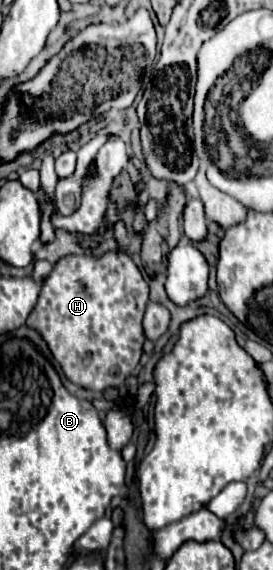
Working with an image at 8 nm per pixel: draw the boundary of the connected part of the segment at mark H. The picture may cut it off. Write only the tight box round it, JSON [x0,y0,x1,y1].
[27,250,149,390]

